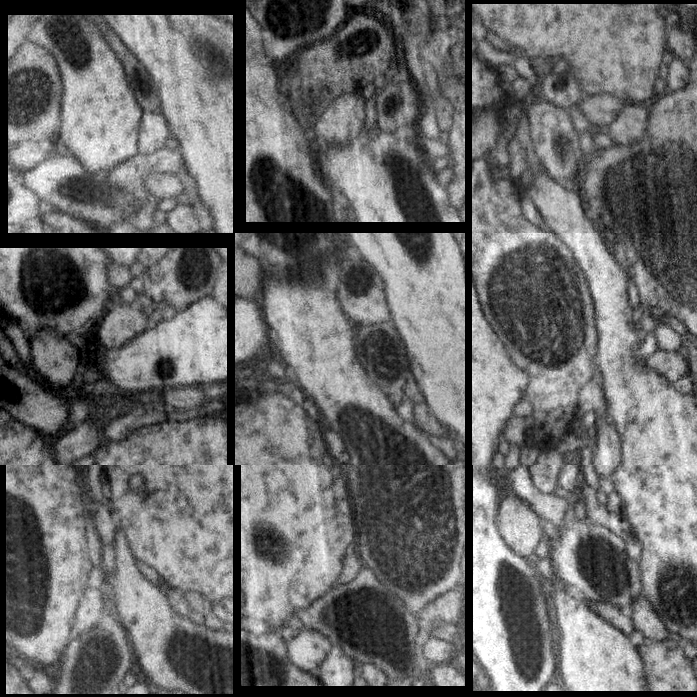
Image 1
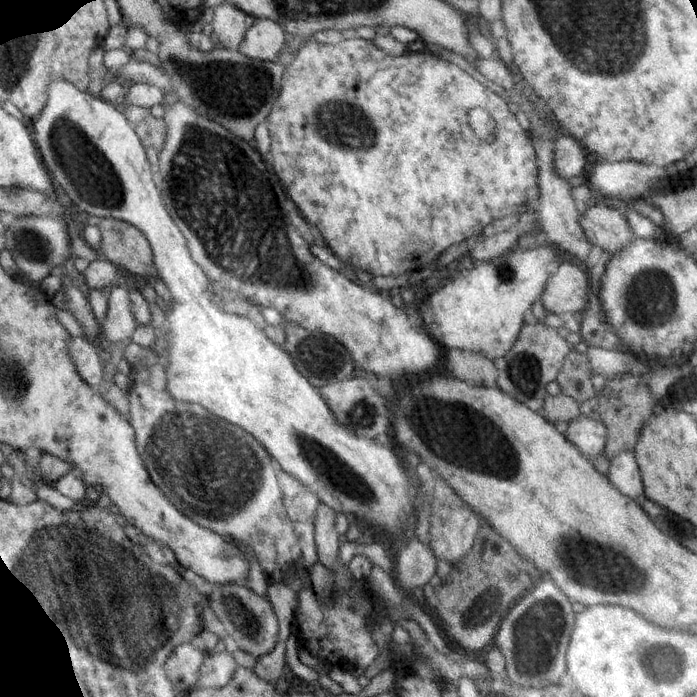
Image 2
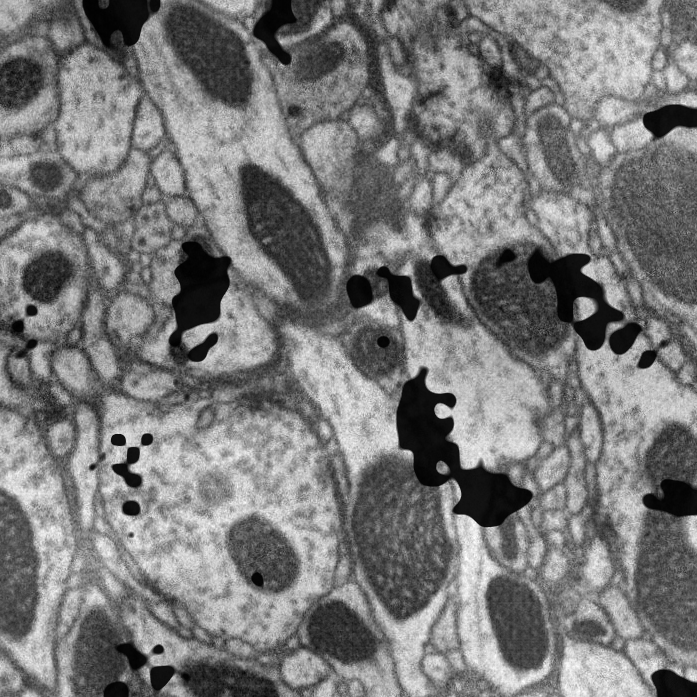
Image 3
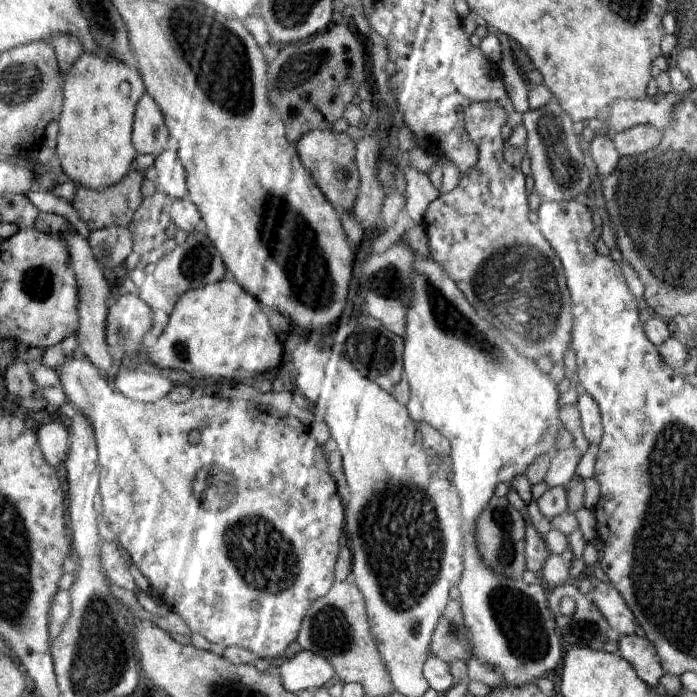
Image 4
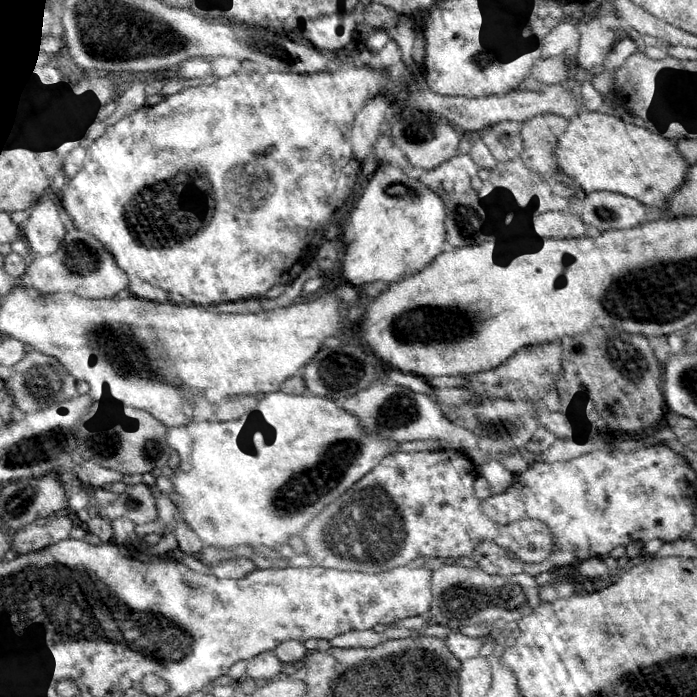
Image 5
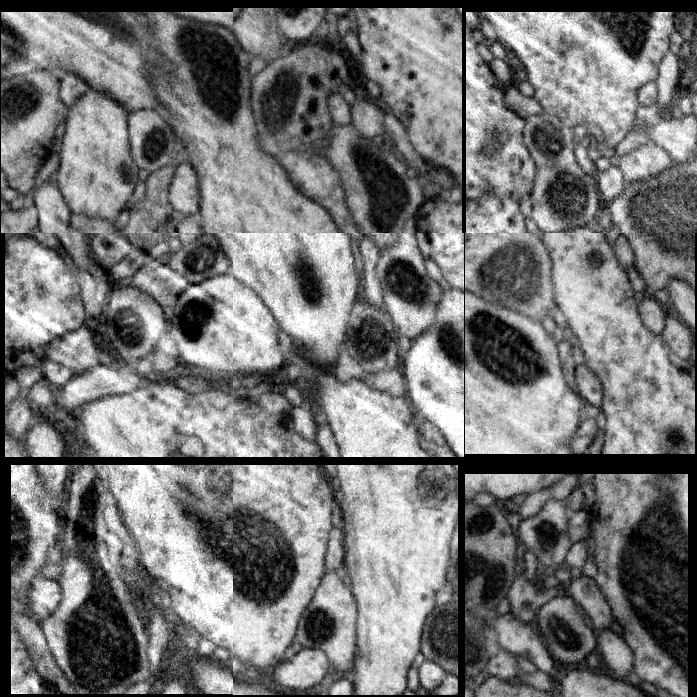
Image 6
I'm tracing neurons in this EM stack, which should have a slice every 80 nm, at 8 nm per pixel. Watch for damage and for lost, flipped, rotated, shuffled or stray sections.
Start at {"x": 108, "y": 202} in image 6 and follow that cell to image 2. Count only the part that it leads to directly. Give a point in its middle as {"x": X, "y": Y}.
{"x": 679, "y": 470}

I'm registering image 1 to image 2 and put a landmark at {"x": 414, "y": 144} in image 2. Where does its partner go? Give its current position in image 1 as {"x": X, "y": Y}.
{"x": 211, "y": 505}

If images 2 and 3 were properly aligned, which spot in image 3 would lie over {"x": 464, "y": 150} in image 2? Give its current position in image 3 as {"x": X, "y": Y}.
{"x": 163, "y": 483}

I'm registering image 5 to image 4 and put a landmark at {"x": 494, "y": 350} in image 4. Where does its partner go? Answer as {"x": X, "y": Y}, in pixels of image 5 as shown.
{"x": 311, "y": 489}

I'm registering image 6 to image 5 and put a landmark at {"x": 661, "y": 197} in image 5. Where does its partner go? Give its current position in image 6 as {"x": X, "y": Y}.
{"x": 124, "y": 95}

